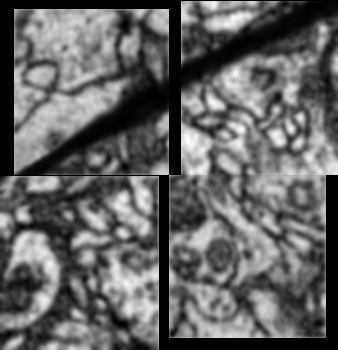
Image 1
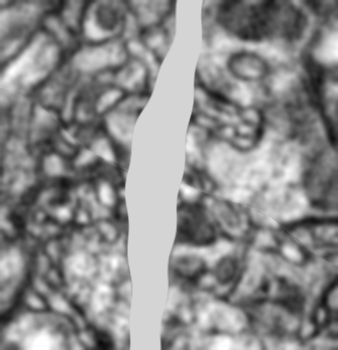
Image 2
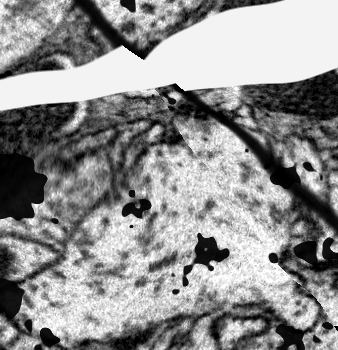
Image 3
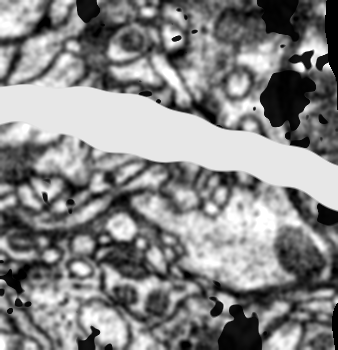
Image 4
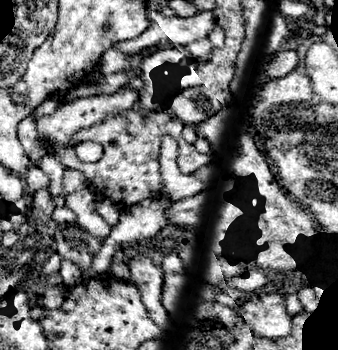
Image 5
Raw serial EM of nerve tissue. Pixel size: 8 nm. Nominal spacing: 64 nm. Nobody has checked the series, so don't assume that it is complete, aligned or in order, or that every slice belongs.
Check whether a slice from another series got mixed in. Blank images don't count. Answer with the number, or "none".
3

